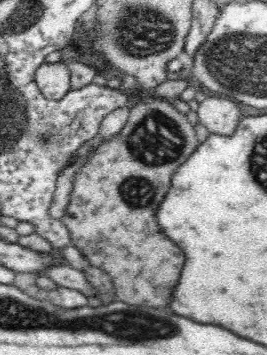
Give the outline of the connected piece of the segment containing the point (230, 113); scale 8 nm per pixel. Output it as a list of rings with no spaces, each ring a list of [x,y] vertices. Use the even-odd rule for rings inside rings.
[[[209,96],[198,103],[197,116],[199,122],[208,128],[209,133],[228,135],[233,132],[240,119],[241,109],[233,100],[225,97]]]

